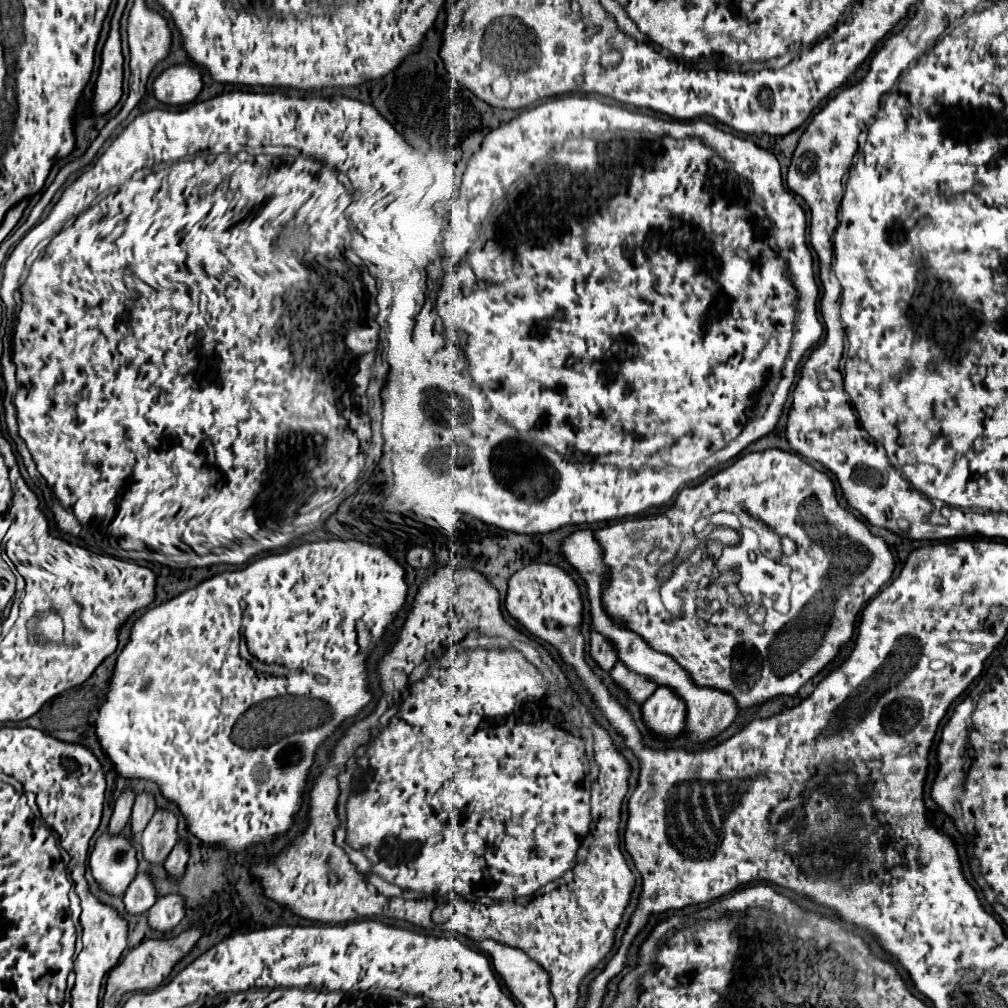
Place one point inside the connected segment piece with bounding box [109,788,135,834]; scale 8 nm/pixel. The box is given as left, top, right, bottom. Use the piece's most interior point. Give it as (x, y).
(122, 811)

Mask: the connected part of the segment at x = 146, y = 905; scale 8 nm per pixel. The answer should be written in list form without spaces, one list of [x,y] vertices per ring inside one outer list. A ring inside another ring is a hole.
[[[141,872],[133,878],[133,882],[129,884],[123,902],[125,902],[125,910],[129,914],[143,914],[147,912],[157,900],[157,888],[153,882],[153,876],[149,872]]]

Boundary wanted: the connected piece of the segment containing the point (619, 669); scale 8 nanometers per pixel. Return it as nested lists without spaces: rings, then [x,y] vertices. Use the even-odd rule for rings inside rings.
[[[621,660],[613,666],[611,676],[619,686],[623,686],[629,692],[629,696],[635,702],[645,702],[657,688],[657,684],[653,680],[647,680],[647,676],[641,676],[637,672],[629,670]]]

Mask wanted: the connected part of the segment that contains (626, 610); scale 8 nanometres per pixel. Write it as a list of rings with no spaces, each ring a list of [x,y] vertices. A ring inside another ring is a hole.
[[[777,448],[765,450],[765,452],[751,452],[751,454],[747,454],[747,456],[741,456],[735,464],[731,464],[729,468],[717,472],[715,476],[709,476],[705,482],[701,482],[701,484],[697,484],[697,486],[685,486],[685,488],[679,492],[675,504],[673,504],[669,510],[665,510],[663,514],[659,514],[659,516],[647,516],[647,518],[633,518],[633,520],[619,520],[619,522],[615,522],[615,524],[609,524],[609,526],[605,526],[605,528],[599,528],[599,530],[595,532],[595,538],[603,544],[605,564],[607,564],[609,570],[611,570],[611,578],[609,578],[607,588],[605,588],[605,592],[603,592],[603,602],[605,602],[607,612],[609,612],[611,616],[615,616],[623,626],[633,628],[635,632],[639,632],[655,650],[667,652],[669,656],[673,656],[673,658],[691,674],[691,678],[693,678],[699,686],[719,688],[719,690],[729,692],[731,696],[735,696],[735,698],[739,700],[739,708],[747,708],[747,706],[753,706],[753,704],[757,704],[757,702],[765,702],[765,700],[769,700],[769,698],[773,698],[773,696],[779,696],[779,694],[795,694],[809,678],[813,678],[819,670],[823,670],[823,668],[837,656],[841,644],[847,642],[847,640],[851,638],[851,634],[853,634],[853,622],[855,622],[855,616],[859,614],[859,610],[879,592],[879,588],[891,578],[893,568],[895,568],[893,556],[891,556],[891,552],[889,552],[885,540],[879,538],[879,536],[873,536],[873,534],[869,532],[869,528],[867,528],[861,520],[857,520],[851,512],[847,512],[845,508],[839,506],[837,496],[835,496],[833,482],[831,482],[831,480],[819,480],[819,470],[815,470],[813,466],[809,466],[807,462],[803,462],[797,454],[781,452],[781,450],[777,450]],[[723,511],[735,514],[743,528],[745,528],[745,526],[751,528],[752,524],[752,530],[759,531],[759,537],[761,538],[760,549],[767,558],[779,562],[779,564],[791,566],[791,576],[789,576],[789,582],[791,582],[791,608],[789,608],[789,612],[787,612],[787,614],[781,614],[781,612],[775,612],[775,610],[767,610],[767,618],[765,618],[763,624],[747,624],[747,630],[743,630],[743,632],[739,632],[739,630],[735,630],[735,628],[731,628],[731,626],[715,626],[715,624],[709,626],[709,628],[705,628],[705,630],[701,630],[701,628],[697,626],[697,620],[695,620],[695,618],[675,618],[675,616],[671,616],[671,614],[663,608],[661,598],[659,598],[659,594],[657,594],[657,586],[653,584],[653,576],[655,576],[655,568],[657,568],[657,566],[649,562],[651,552],[655,554],[655,550],[657,550],[659,546],[680,546],[683,541],[683,536],[695,534],[694,526],[698,520]],[[783,536],[795,540],[795,544],[797,544],[797,552],[795,552],[795,554],[785,556],[781,548],[781,538],[783,538]]]

